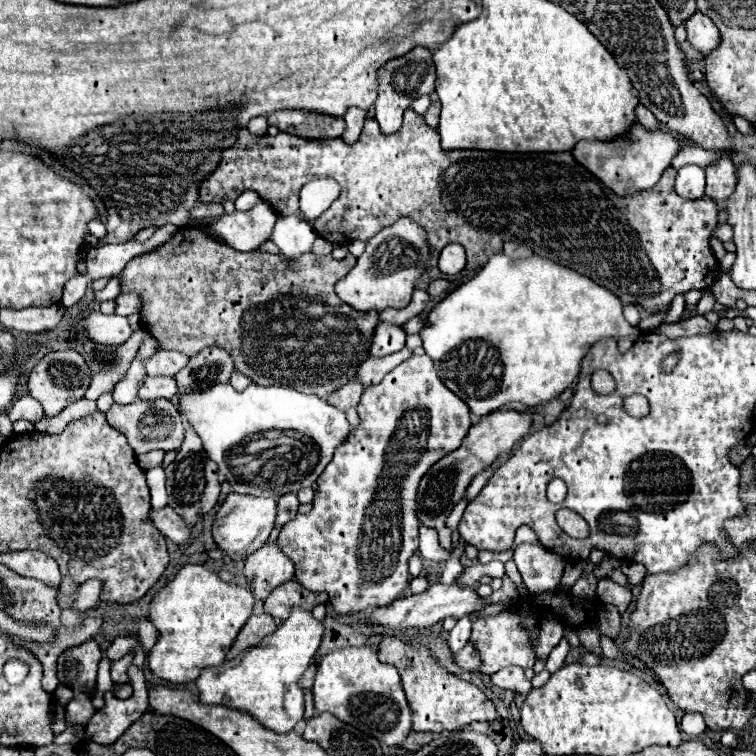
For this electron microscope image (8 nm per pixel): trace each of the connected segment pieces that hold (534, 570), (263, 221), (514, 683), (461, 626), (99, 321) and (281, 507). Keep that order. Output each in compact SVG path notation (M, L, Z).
M540 542L518 546L514 562L530 594L556 590L566 566L566 558L546 550Z
M262 200L248 212L234 212L220 216L214 224L200 226L210 236L222 238L228 246L240 252L250 252L260 248L270 236L278 216Z
M508 666L508 668L502 668L500 672L496 672L494 676L490 676L492 684L498 686L498 688L504 688L504 690L514 690L518 694L528 694L532 690L532 684L530 680L526 680L524 676L524 670L520 666Z
M460 618L458 624L454 626L454 630L450 630L450 638L448 638L448 646L452 652L458 652L460 648L464 648L470 640L472 632L472 620L470 618Z
M90 312L84 320L80 320L80 326L92 342L104 346L124 344L132 334L128 318L116 314L106 316L102 312Z
M284 494L278 498L276 504L276 526L284 526L286 522L290 522L296 514L298 514L298 498L296 494Z

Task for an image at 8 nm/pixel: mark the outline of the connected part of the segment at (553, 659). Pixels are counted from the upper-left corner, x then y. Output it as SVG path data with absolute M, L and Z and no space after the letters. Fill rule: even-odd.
M562 638L562 642L550 652L550 656L548 656L548 662L546 662L546 670L552 674L552 672L556 672L562 664L564 664L564 658L566 658L566 654L568 654L568 650L570 650L570 646L568 646L568 642Z

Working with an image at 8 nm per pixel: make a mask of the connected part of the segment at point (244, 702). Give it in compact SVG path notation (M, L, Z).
M292 608L292 614L286 622L278 626L278 630L266 638L256 648L242 652L236 660L226 662L222 666L204 668L196 680L198 696L202 704L224 704L234 710L244 710L252 718L260 720L262 726L272 732L286 734L304 714L304 694L298 686L300 676L310 666L320 640L324 626L312 616L312 612L304 612L302 608Z

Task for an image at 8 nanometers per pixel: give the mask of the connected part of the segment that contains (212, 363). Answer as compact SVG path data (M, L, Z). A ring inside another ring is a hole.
M218 346L204 348L188 360L176 374L178 388L208 388L218 382L228 382L236 370L232 356Z

